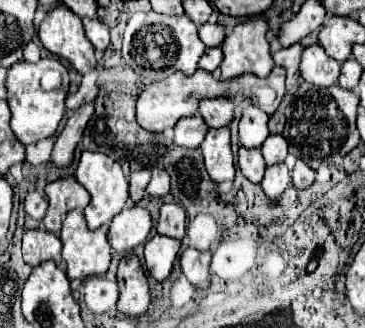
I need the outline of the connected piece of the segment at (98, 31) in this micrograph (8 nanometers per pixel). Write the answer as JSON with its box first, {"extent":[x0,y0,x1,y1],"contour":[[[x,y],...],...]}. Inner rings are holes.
{"extent":[84,17,110,51],"contour":[[[84,17],[84,31],[86,31],[86,37],[90,39],[90,43],[98,49],[98,51],[104,51],[110,43],[110,35],[108,35],[108,27],[100,21],[100,19],[88,19]]]}

